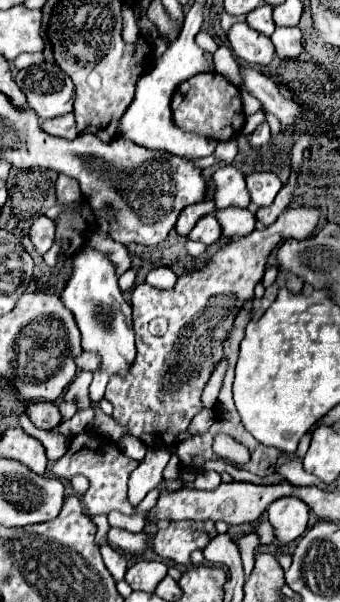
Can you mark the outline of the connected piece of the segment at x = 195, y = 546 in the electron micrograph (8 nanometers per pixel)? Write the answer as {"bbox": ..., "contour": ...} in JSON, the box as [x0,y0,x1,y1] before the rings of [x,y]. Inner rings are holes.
{"bbox":[151,520,217,566],"contour":[[[211,520],[171,521],[168,528],[157,530],[157,534],[151,538],[151,550],[165,560],[173,560],[175,564],[189,566],[191,552],[203,550],[207,542],[211,542],[215,536],[217,530]]]}

